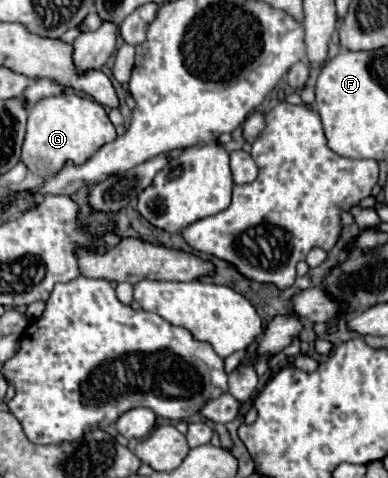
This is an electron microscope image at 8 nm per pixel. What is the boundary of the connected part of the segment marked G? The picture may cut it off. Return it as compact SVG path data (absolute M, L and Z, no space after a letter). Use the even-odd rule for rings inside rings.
M60 94L44 98L34 106L28 106L28 126L22 146L22 162L30 172L38 176L56 174L66 160L84 164L100 146L112 142L116 130L108 120L108 114L102 104L88 96L78 94Z

